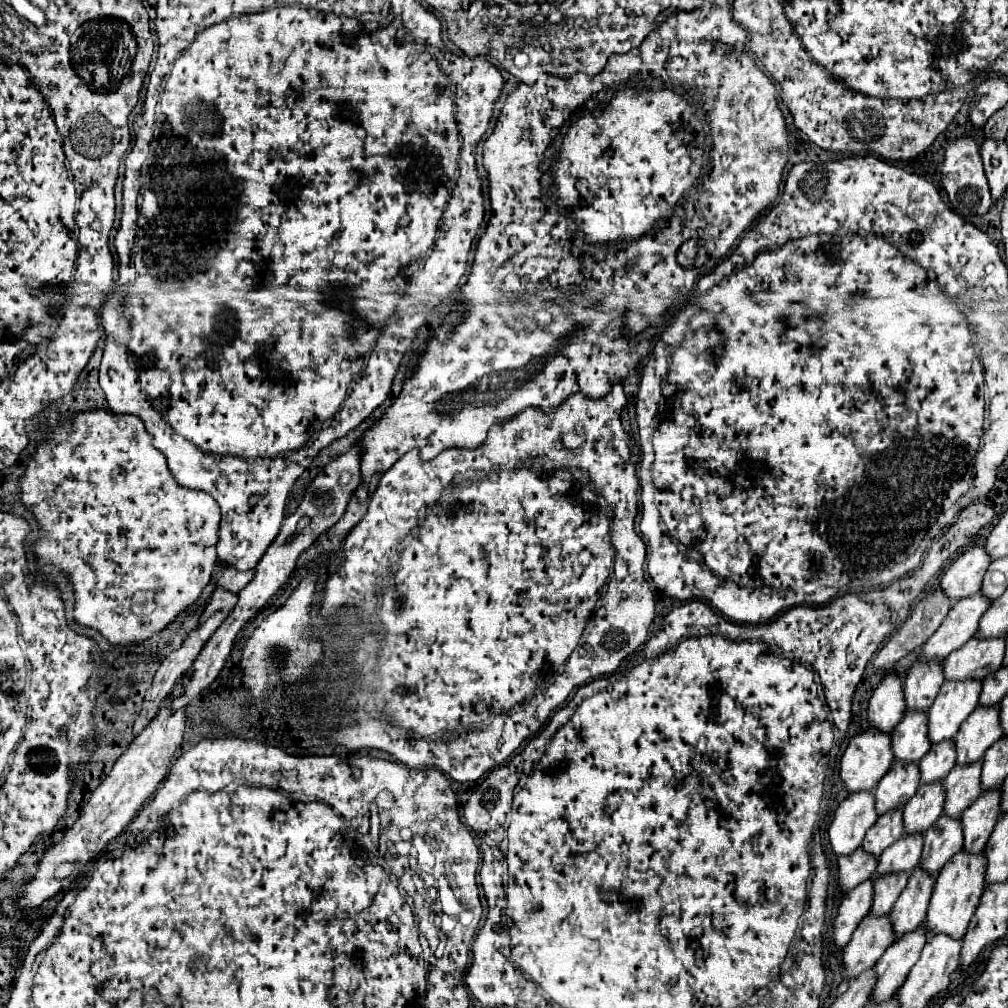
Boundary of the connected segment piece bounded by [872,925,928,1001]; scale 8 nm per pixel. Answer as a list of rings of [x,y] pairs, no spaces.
[[[920,925],[918,929],[914,929],[914,933],[906,933],[902,941],[894,941],[886,949],[886,953],[874,965],[878,973],[878,981],[872,991],[874,1001],[884,1001],[892,997],[894,991],[898,991],[898,985],[906,981],[906,973],[910,973],[910,969],[918,961],[918,955],[924,949],[926,941],[926,929],[922,929]]]

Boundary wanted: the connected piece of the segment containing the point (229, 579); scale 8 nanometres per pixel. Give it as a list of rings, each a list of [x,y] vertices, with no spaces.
[[[216,565],[214,575],[216,575],[218,587],[224,587],[224,589],[228,589],[228,591],[238,593],[244,585],[248,585],[248,583],[252,581],[254,571],[236,571],[234,567],[222,567],[222,565]]]

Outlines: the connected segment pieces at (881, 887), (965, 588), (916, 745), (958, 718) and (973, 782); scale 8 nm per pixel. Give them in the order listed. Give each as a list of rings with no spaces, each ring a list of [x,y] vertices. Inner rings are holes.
[[[890,873],[890,877],[874,877],[874,905],[872,915],[884,915],[892,909],[898,895],[908,883],[908,873]]]
[[[976,545],[970,551],[962,553],[950,569],[942,577],[942,591],[952,599],[958,601],[976,593],[982,587],[984,573],[988,571],[992,559],[986,553],[984,545]]]
[[[906,711],[892,731],[894,759],[900,763],[918,763],[930,749],[926,741],[926,713]]]
[[[944,681],[934,705],[928,711],[928,737],[932,743],[952,739],[962,721],[978,705],[982,681]]]
[[[982,761],[978,765],[954,765],[954,769],[948,773],[944,787],[946,787],[946,803],[944,813],[950,817],[960,817],[960,813],[976,801],[976,797],[982,793],[982,787],[978,785],[978,773],[982,771]]]

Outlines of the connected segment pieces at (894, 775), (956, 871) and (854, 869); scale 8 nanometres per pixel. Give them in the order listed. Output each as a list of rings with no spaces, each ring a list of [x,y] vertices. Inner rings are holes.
[[[892,765],[874,791],[878,815],[898,809],[918,791],[918,787],[918,765],[906,765],[906,769],[902,769],[902,765]]]
[[[966,849],[958,851],[958,855],[954,855],[936,877],[936,887],[930,899],[928,915],[924,919],[930,935],[946,933],[950,937],[964,937],[982,893],[982,853],[966,853]]]
[[[858,847],[854,855],[838,857],[840,889],[850,891],[864,879],[870,879],[874,875],[874,865],[878,865],[878,857],[866,853],[862,847]]]

